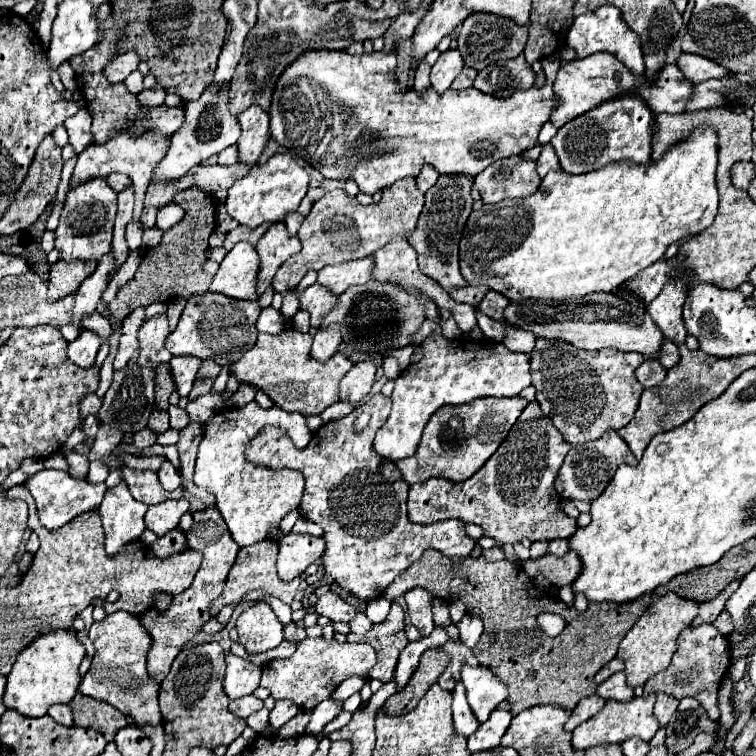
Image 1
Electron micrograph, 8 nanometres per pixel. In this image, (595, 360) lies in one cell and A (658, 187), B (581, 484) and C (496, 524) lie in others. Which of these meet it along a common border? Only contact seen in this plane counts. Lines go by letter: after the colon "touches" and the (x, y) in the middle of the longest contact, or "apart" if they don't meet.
A: apart
B: touches (593, 439)
C: touches (553, 424)

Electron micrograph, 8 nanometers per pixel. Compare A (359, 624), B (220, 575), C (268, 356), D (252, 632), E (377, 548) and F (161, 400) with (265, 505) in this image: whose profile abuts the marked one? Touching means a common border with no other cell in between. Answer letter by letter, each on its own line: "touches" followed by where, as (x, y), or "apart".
A: apart
B: touches (227, 526)
C: touches (290, 411)
D: apart
E: touches (281, 468)
F: apart

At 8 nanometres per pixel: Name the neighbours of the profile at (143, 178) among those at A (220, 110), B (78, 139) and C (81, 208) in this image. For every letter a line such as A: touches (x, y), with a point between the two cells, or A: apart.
A: touches (162, 160)
B: touches (85, 147)
C: touches (87, 181)

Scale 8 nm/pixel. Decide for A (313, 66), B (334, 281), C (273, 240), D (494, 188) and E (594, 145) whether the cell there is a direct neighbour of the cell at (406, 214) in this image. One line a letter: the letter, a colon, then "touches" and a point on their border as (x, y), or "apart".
A: touches (396, 181)
B: touches (345, 261)
C: touches (288, 258)
D: apart
E: apart

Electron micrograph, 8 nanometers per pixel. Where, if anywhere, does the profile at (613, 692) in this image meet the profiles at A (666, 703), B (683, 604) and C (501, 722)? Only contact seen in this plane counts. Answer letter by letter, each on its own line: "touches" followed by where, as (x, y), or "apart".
A: apart
B: touches (626, 680)
C: apart

